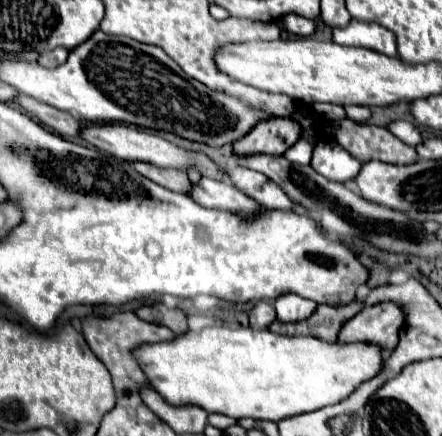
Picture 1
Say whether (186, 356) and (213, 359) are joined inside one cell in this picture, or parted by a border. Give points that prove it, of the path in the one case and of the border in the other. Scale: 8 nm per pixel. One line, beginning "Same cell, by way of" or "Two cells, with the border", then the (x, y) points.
Same cell, by way of (199, 353)

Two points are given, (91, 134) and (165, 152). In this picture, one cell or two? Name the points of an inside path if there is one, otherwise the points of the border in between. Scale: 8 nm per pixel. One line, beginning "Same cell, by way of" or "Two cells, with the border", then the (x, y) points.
Same cell, by way of (93, 133), (121, 143)

